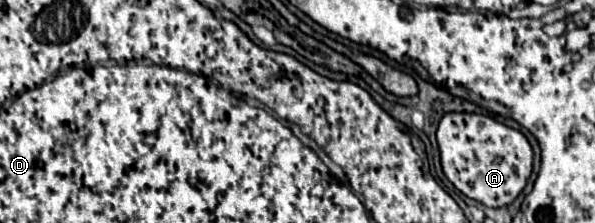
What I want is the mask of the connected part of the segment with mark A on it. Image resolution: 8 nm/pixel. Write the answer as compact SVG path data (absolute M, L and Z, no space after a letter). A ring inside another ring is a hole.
M447 113L437 129L441 165L447 179L469 199L485 207L509 205L525 187L531 167L533 149L521 131L505 127L487 115Z

